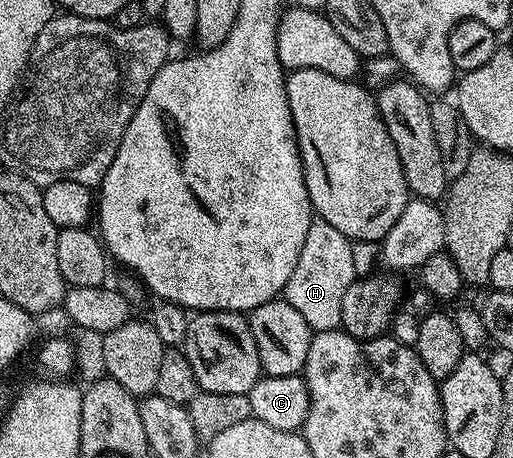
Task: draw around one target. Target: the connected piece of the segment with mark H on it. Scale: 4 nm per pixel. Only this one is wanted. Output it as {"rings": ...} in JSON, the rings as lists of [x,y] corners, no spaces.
{"rings":[[[316,218],[308,226],[300,258],[296,258],[296,270],[292,270],[292,278],[286,283],[284,299],[304,317],[304,322],[308,322],[314,332],[333,332],[341,325],[340,306],[348,286],[356,279],[354,248],[352,241],[340,234],[336,226],[328,226],[328,222]]]}

